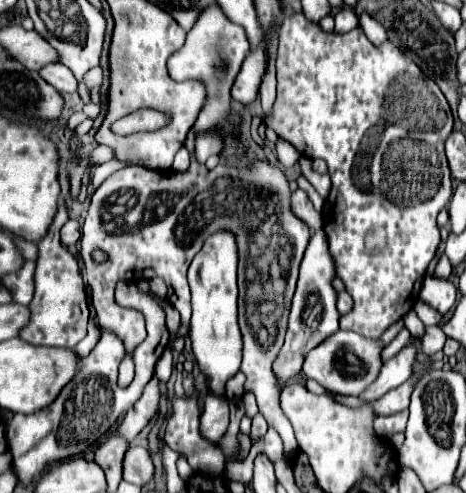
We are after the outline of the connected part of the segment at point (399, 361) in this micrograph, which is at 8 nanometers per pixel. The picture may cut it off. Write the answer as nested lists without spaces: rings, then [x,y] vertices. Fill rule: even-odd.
[[[408,345],[398,355],[394,355],[392,359],[388,359],[382,365],[382,371],[380,371],[378,379],[360,395],[360,399],[374,401],[374,399],[382,397],[384,393],[388,393],[390,389],[402,385],[412,375],[414,359],[416,359],[416,347],[414,345]]]

